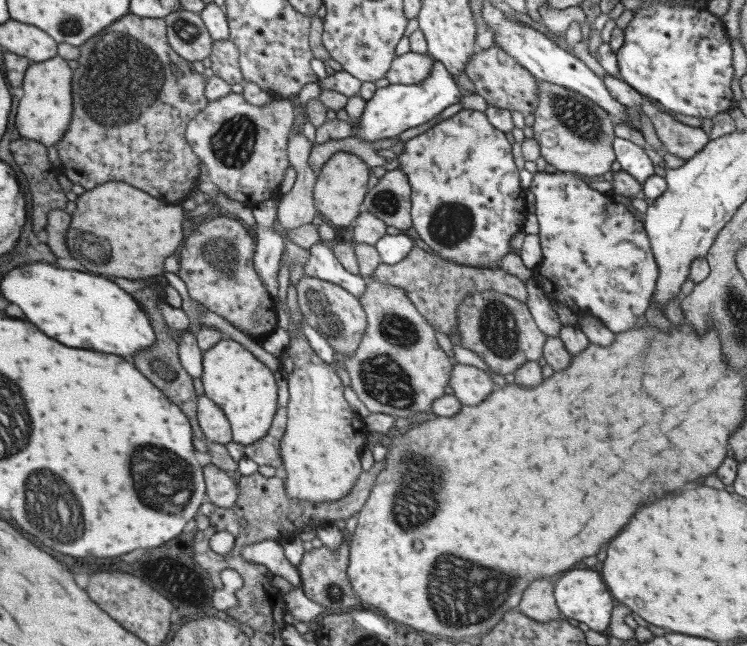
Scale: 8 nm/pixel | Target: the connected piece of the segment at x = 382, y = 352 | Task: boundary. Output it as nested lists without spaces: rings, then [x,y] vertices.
[[[373,274],[363,280],[366,282],[365,292],[357,298],[367,317],[367,326],[356,351],[346,354],[339,365],[347,371],[351,381],[350,388],[369,412],[383,413],[394,418],[400,416],[409,420],[413,414],[431,409],[432,402],[444,395],[443,388],[448,385],[452,362],[437,345],[433,335],[434,328],[417,312],[402,288],[383,284]]]

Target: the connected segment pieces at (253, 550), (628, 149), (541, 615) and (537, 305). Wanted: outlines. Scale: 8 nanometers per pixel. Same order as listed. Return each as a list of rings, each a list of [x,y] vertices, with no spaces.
[[[263,540],[243,547],[238,552],[246,561],[262,564],[268,572],[275,576],[281,576],[292,587],[301,587],[300,578],[295,566],[283,555],[282,546],[273,540]]]
[[[623,138],[612,141],[614,157],[620,164],[620,170],[628,172],[638,183],[653,175],[653,165],[643,148]]]
[[[548,578],[531,582],[522,592],[517,610],[539,624],[558,619],[560,612],[555,606],[553,585]]]
[[[531,277],[524,283],[527,293],[525,305],[534,320],[535,326],[546,336],[558,336],[562,327],[557,315],[551,308],[551,300]]]

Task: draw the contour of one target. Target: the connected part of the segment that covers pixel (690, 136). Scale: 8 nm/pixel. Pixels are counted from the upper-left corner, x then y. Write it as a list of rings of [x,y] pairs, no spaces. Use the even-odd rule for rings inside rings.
[[[643,102],[635,109],[641,110],[647,115],[655,134],[669,154],[687,161],[709,141],[705,131],[677,122],[673,116],[660,111],[649,102]]]

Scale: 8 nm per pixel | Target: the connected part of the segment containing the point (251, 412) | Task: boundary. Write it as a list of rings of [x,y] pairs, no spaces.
[[[222,338],[211,348],[202,351],[202,373],[200,380],[204,395],[212,400],[225,415],[230,424],[232,441],[247,446],[259,440],[271,426],[277,405],[277,386],[272,370],[259,362],[242,344],[229,338]]]

